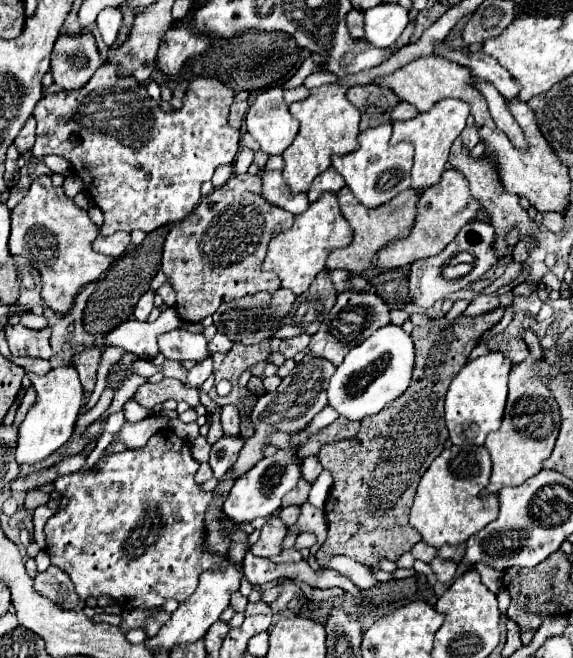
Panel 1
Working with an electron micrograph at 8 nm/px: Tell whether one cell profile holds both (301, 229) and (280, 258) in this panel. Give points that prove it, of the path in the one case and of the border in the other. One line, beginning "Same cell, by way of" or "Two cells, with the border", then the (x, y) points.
Same cell, by way of (297, 247)

